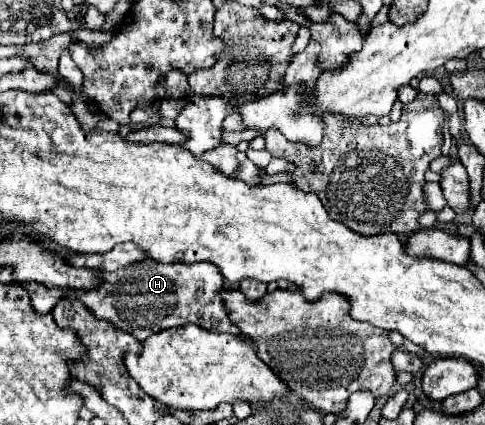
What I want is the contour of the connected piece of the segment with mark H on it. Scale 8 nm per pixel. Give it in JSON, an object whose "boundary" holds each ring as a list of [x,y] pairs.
{"boundary":[[[155,260],[135,262],[117,272],[103,272],[101,284],[95,290],[61,290],[61,288],[47,288],[37,282],[23,282],[21,286],[27,290],[31,298],[31,306],[37,314],[47,314],[55,308],[57,300],[77,298],[89,308],[97,318],[111,322],[115,328],[129,332],[139,342],[147,340],[151,334],[157,334],[167,328],[183,326],[187,322],[195,322],[205,330],[211,332],[231,332],[239,334],[237,328],[229,322],[223,300],[219,296],[223,288],[223,276],[211,262],[197,262],[197,264],[161,264]]]}

